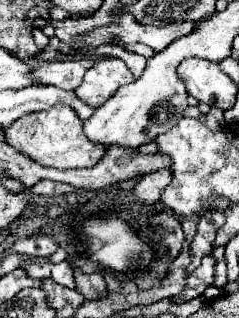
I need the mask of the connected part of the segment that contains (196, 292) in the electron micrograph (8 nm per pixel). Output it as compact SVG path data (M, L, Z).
M207 255L201 261L201 265L189 275L185 293L181 293L179 297L173 297L173 301L191 301L191 299L203 295L203 291L207 287L211 287L215 281L215 265L217 265L217 261L213 259L213 255Z

